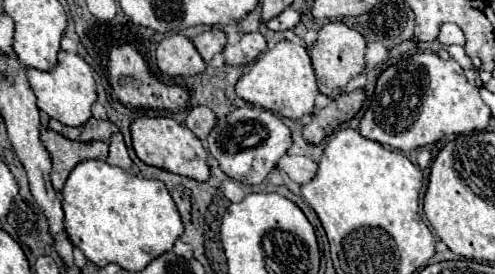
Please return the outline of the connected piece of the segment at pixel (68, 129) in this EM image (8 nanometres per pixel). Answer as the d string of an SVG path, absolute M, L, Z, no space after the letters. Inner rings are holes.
M90 118L86 124L78 126L78 128L72 128L72 126L66 126L66 124L60 124L58 120L50 120L48 124L54 132L62 134L64 138L68 140L80 140L80 142L90 142L90 140L102 140L102 142L110 142L110 136L118 132L118 126L112 124L110 120L96 120L96 118Z

